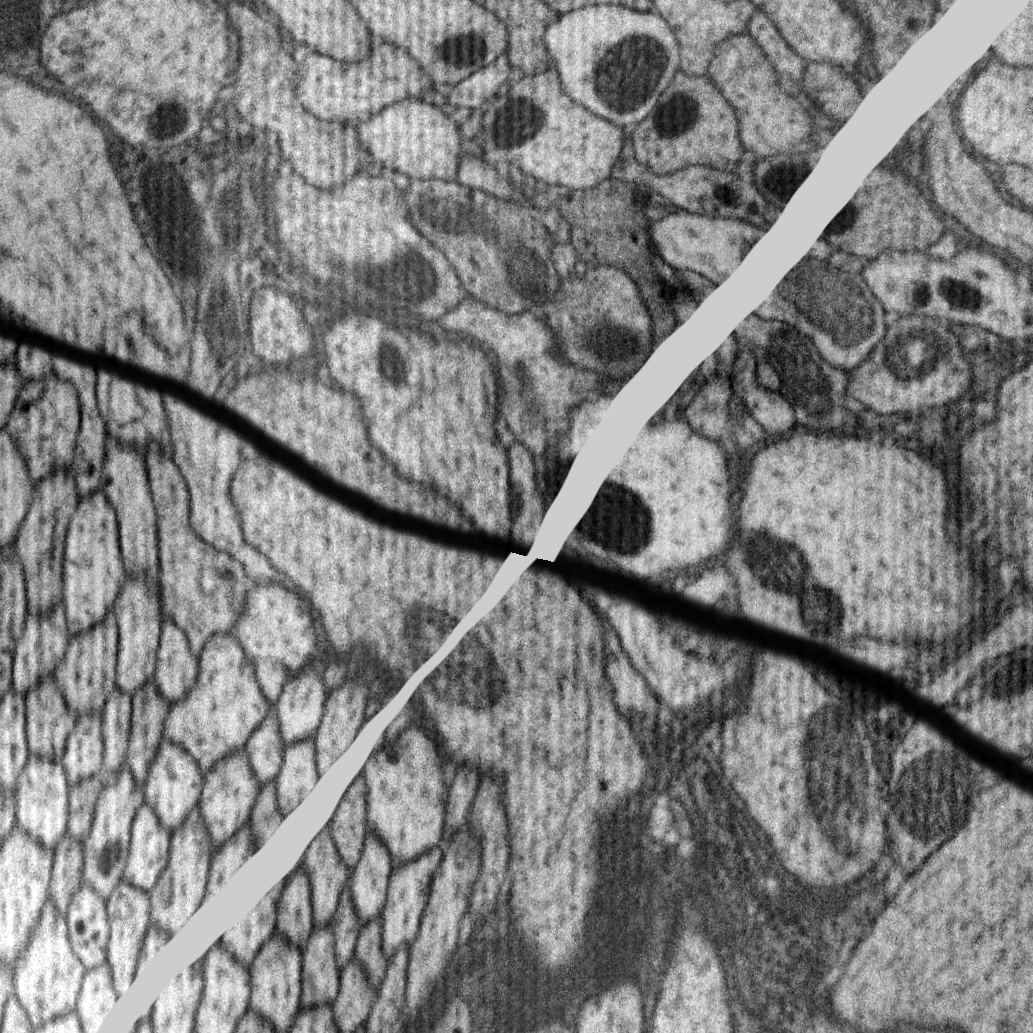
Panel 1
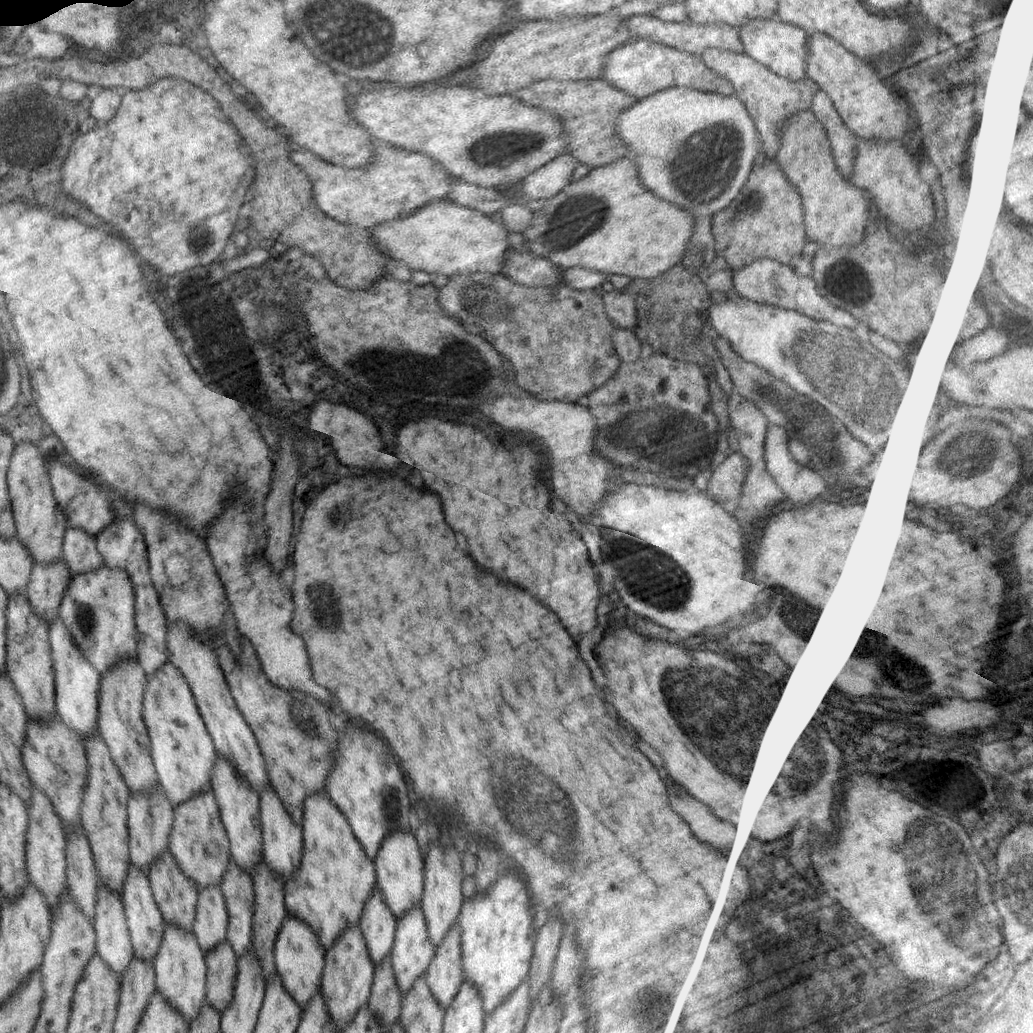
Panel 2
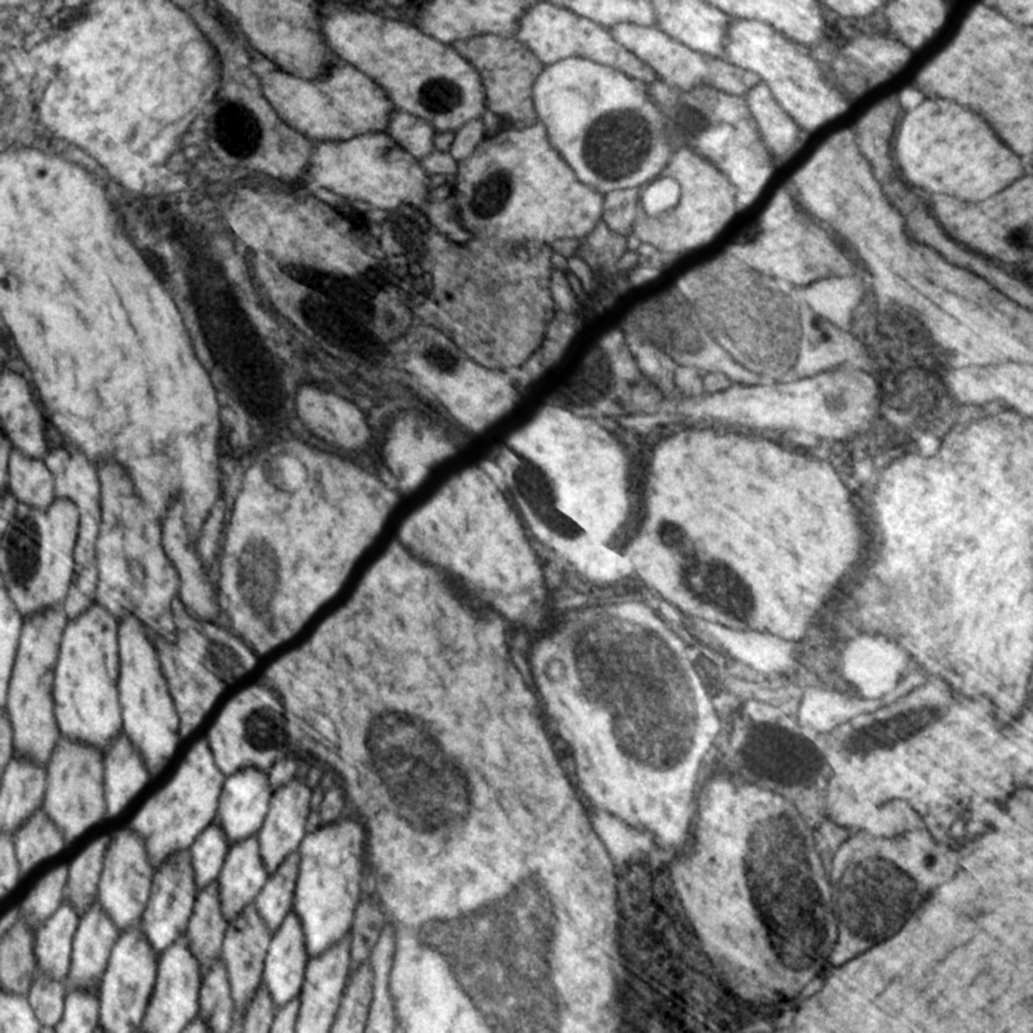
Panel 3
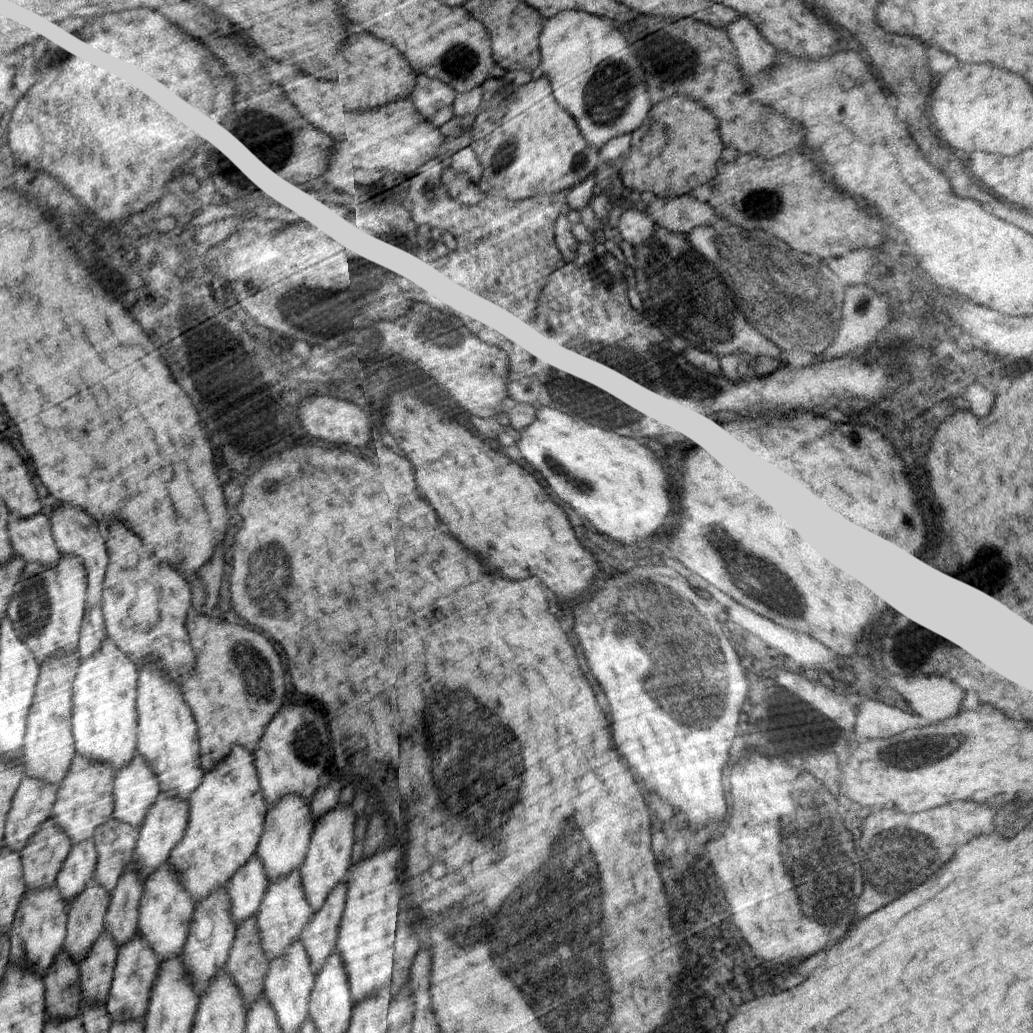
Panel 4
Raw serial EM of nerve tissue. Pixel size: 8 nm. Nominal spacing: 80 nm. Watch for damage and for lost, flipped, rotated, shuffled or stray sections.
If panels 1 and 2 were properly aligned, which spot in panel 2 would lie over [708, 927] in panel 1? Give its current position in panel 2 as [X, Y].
[822, 1020]

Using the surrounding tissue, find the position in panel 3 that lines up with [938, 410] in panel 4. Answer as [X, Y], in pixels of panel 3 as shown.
[882, 449]

